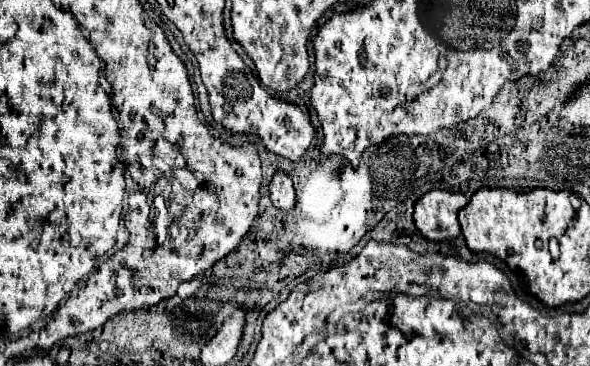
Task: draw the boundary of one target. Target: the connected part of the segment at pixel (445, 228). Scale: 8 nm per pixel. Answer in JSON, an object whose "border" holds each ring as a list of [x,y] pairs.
{"border":[[[432,190],[424,194],[414,206],[414,222],[424,238],[432,242],[454,240],[460,236],[458,212],[466,206],[466,198],[462,194]]]}

